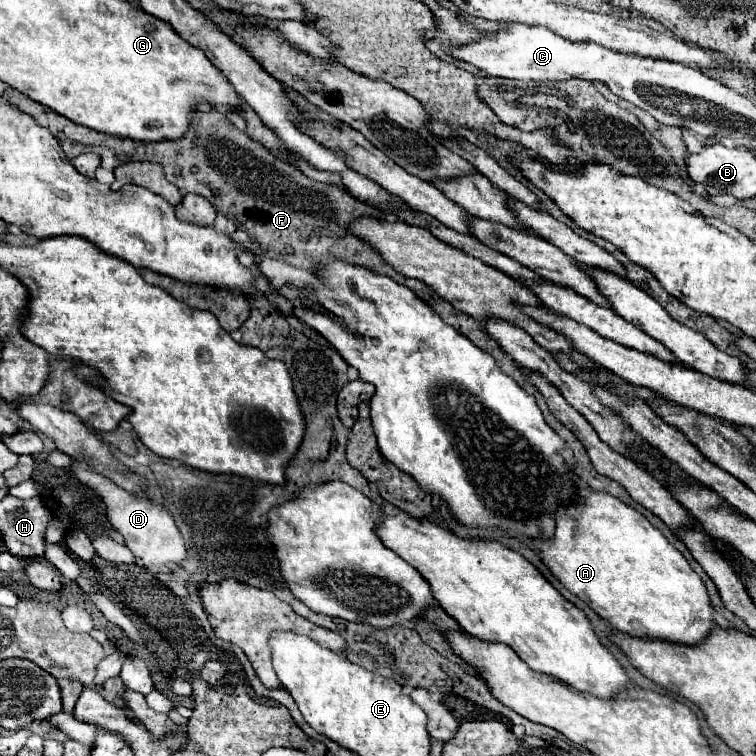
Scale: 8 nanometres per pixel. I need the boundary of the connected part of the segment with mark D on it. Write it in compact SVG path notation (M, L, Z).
M83 462L77 464L75 468L71 468L73 476L83 482L85 486L93 488L105 502L107 506L107 516L113 524L113 528L117 532L123 534L125 538L125 546L135 554L135 558L149 568L151 572L173 572L175 566L179 566L185 558L187 558L187 548L185 548L185 540L181 536L181 532L177 530L173 518L167 514L167 510L163 506L155 506L149 498L135 498L129 492L125 492L123 488L119 488L115 482L111 482L109 478L89 470Z

